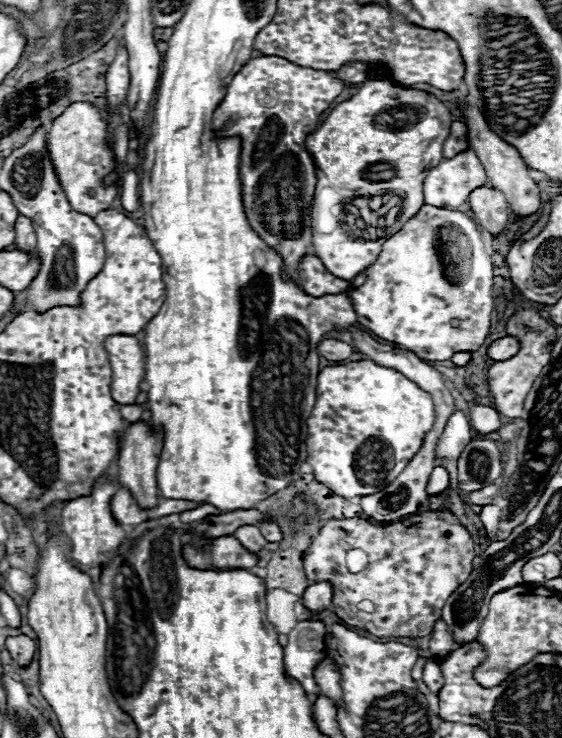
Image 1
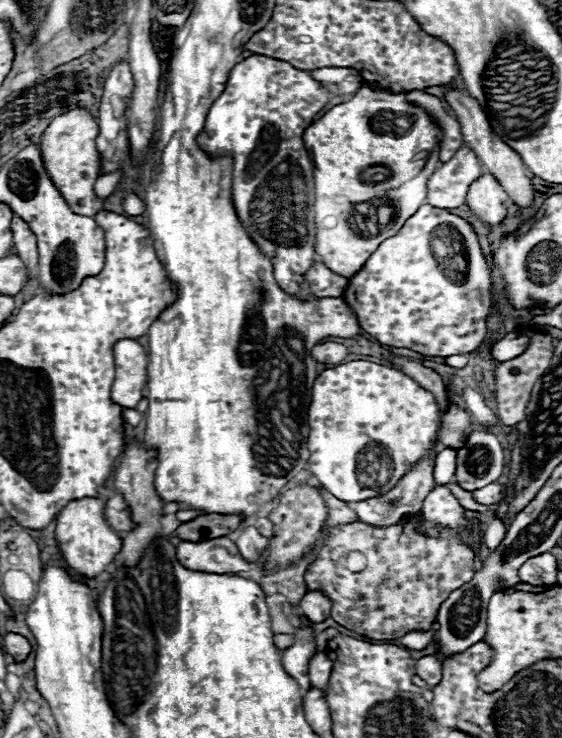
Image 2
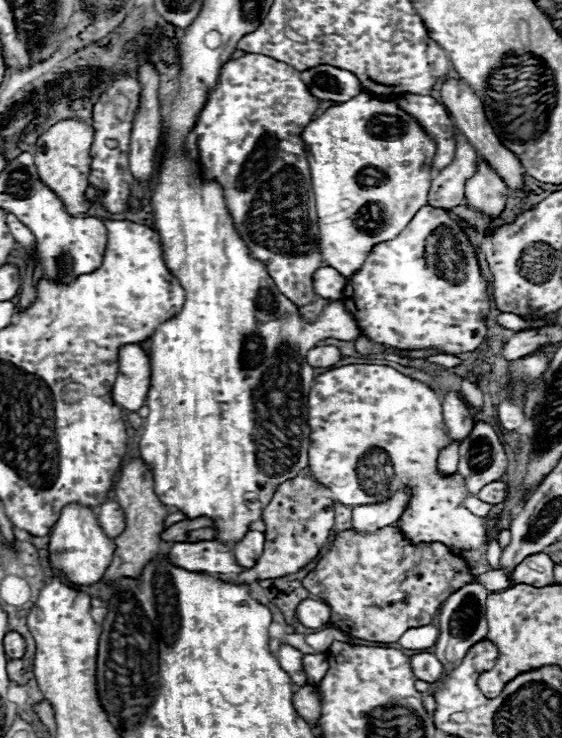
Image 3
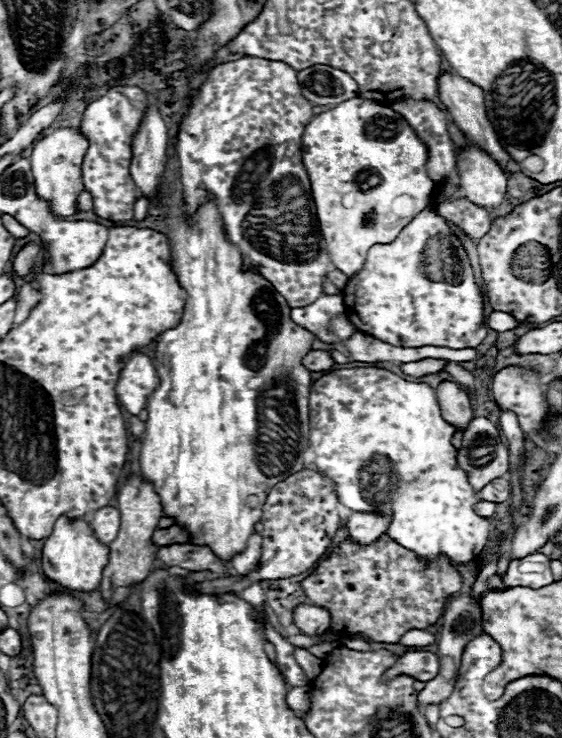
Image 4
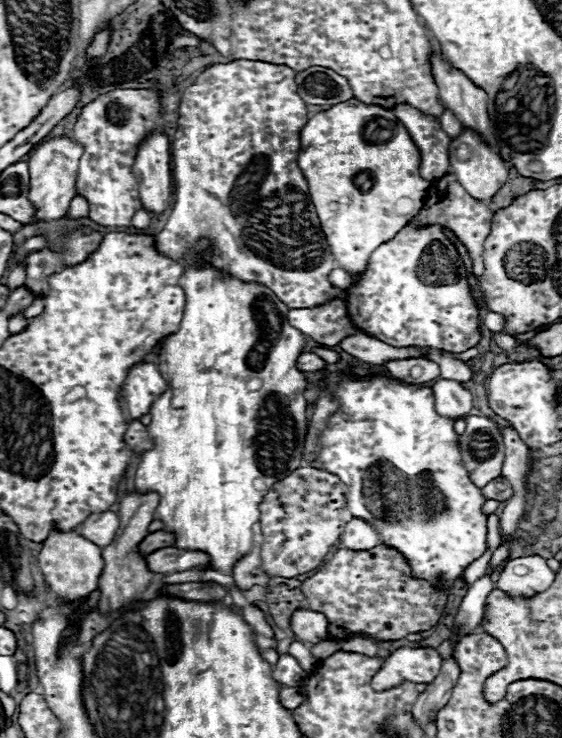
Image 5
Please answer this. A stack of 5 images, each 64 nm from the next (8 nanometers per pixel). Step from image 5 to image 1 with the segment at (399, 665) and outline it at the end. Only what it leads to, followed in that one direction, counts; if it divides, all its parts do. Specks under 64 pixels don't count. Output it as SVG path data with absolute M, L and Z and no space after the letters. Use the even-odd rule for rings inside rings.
M434 658L426 660L424 670L422 670L422 680L424 680L424 684L426 684L434 694L442 688L444 678L442 678L442 670L440 670L438 660L434 660Z

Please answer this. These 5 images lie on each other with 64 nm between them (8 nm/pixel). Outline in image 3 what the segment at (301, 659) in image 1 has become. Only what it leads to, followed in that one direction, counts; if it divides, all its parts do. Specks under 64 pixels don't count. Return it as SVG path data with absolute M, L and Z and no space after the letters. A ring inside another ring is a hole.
M282 644L276 658L278 658L280 668L290 676L294 686L304 686L306 684L306 672L302 668L302 660L300 660L302 652L300 650L292 648L290 644Z

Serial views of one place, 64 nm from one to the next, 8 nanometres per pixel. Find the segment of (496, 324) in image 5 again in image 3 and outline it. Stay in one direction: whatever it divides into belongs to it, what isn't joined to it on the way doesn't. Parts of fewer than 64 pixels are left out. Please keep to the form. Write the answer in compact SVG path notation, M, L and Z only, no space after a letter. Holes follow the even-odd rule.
M508 312L500 314L496 322L498 322L502 328L514 330L514 332L518 332L518 330L524 330L524 328L526 328L526 322L524 322L522 318L518 318L518 316L514 316L514 314L508 314Z

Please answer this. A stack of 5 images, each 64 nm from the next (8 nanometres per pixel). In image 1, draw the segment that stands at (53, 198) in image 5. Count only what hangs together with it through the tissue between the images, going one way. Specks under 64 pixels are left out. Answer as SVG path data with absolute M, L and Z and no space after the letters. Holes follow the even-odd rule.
M76 102L70 104L66 112L54 118L48 134L46 134L46 148L58 182L70 202L70 206L86 216L96 216L102 210L108 210L118 194L118 184L104 188L102 178L114 170L114 154L108 150L106 142L106 118L104 114L88 104Z

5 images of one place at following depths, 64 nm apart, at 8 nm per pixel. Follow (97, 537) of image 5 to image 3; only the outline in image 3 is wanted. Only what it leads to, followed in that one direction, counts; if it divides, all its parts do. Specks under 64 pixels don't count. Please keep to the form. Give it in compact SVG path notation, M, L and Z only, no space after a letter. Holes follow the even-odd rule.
M110 500L98 508L98 520L100 520L100 528L104 528L106 536L116 538L124 530L124 514L122 514L120 504L114 500Z

